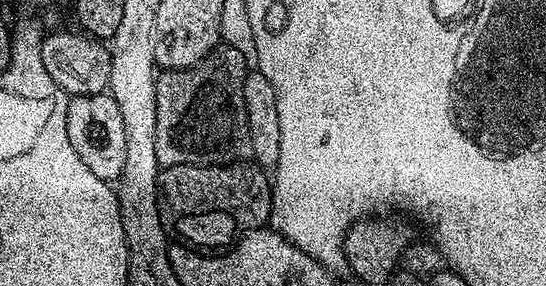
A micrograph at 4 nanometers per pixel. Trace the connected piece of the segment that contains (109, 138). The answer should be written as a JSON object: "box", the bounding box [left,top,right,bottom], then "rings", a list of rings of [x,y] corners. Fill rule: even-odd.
{"box":[67,92,127,182],"rings":[[[100,92],[94,96],[75,96],[67,106],[67,138],[71,138],[71,146],[75,146],[75,154],[83,158],[83,166],[95,174],[95,178],[113,182],[120,177],[123,162],[127,162],[127,130],[123,130],[123,114],[119,114],[119,104],[115,98]]]}

